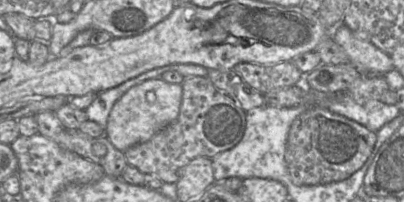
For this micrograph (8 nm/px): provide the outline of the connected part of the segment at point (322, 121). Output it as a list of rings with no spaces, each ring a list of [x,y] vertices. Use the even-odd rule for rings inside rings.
[[[313,106],[299,115],[288,134],[285,162],[296,185],[317,185],[341,181],[358,171],[372,154],[377,134],[354,120]]]

